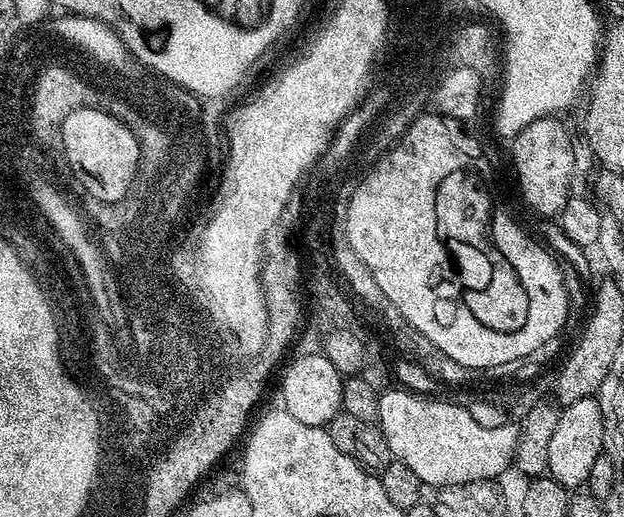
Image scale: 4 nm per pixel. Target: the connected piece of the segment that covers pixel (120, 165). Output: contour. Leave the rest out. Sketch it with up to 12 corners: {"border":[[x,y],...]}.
{"border":[[93,109],[67,115],[66,160],[95,198],[115,203],[140,152],[124,122]]}

